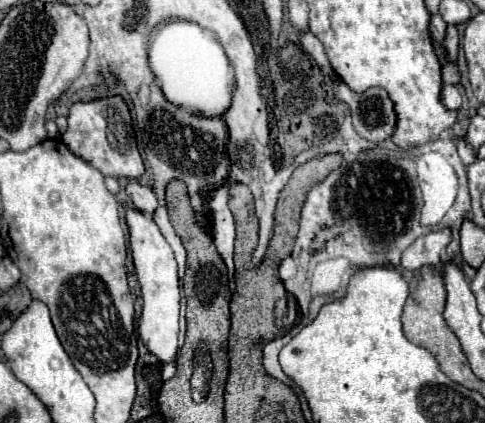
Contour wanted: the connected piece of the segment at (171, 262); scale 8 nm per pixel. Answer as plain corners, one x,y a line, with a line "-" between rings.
126,210
126,224
130,232
130,250
138,282
142,286
142,316
138,320
138,334
144,346
158,358
162,366
174,362
178,352
178,310
180,310
180,286
178,268
170,244
160,234
156,222
146,218
140,210

